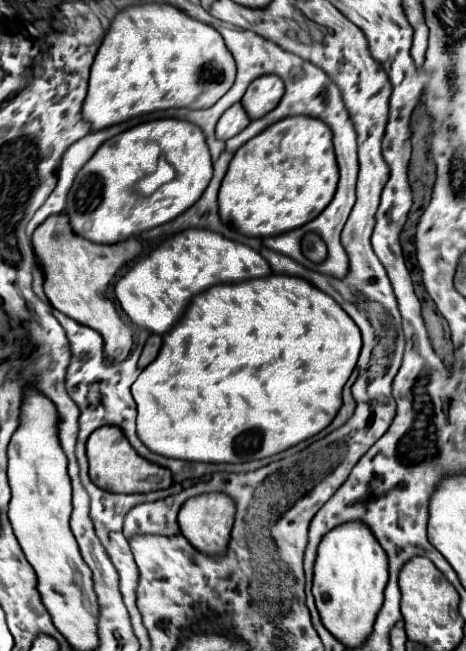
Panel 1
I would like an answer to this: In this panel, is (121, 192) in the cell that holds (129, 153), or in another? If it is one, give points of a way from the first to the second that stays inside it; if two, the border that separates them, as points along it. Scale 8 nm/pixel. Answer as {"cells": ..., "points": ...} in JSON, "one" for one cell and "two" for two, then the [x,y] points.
{"cells":"one","points":[[120,168]]}

